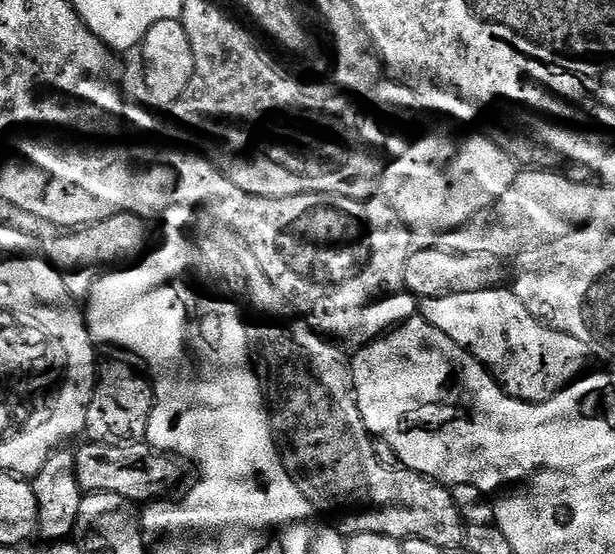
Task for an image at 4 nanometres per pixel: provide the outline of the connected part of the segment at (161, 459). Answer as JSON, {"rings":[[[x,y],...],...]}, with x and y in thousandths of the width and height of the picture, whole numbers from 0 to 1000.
{"rings":[[[145,796],[135,801],[135,807],[125,809],[124,814],[124,854],[135,888],[150,894],[189,890],[220,912],[249,912],[275,903],[276,892],[296,872],[298,838],[272,816],[250,812],[239,798],[200,807]]]}

